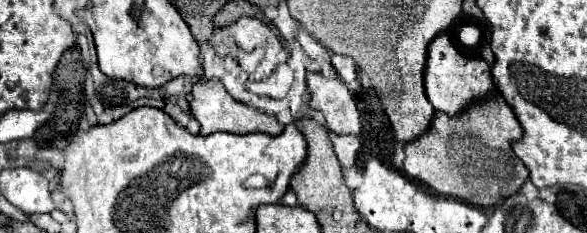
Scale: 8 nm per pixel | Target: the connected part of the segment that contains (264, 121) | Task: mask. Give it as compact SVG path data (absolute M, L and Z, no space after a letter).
M217 79L195 83L193 85L193 103L189 103L189 105L193 107L191 113L199 121L203 135L211 135L217 131L233 133L233 135L247 135L247 133L257 133L257 131L267 133L267 135L279 135L285 129L273 115L261 113L255 107L249 107L249 105L233 99Z

